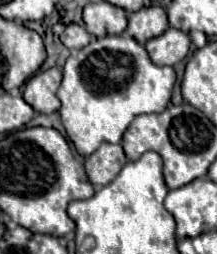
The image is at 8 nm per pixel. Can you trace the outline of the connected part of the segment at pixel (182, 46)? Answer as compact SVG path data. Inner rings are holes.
M167 28L167 32L145 44L149 58L159 66L173 66L181 62L189 54L189 46L189 36L177 28Z

